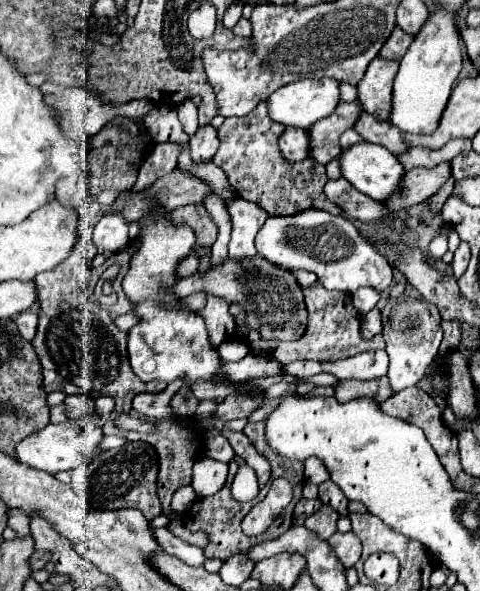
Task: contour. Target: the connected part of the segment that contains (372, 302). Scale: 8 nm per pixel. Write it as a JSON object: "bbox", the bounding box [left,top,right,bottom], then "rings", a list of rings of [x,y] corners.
{"bbox":[353,287,381,313],"rings":[[[361,287],[359,291],[355,291],[353,293],[353,305],[355,305],[355,309],[359,311],[359,313],[367,313],[367,311],[371,311],[375,305],[377,305],[377,301],[381,299],[381,291],[371,291],[371,289],[367,289],[367,287]]]}

